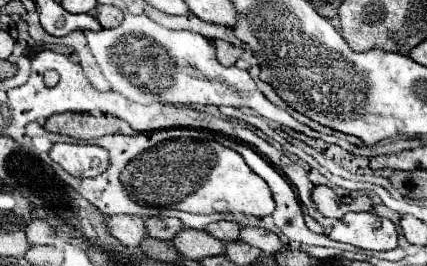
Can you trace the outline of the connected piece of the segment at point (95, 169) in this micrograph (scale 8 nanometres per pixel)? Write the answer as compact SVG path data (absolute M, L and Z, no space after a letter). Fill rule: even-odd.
M54 143L50 157L70 175L96 177L108 167L108 153L90 143Z

